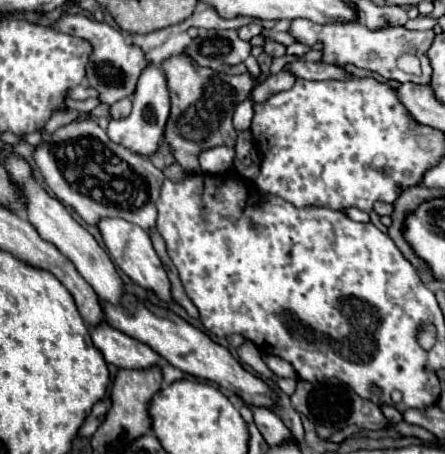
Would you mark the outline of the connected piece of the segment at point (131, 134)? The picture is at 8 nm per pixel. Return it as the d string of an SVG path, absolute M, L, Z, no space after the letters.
M148 63L148 67L142 69L140 79L136 83L136 91L132 95L132 113L126 119L120 121L110 121L108 125L108 137L134 151L140 155L152 155L156 151L156 147L162 143L162 131L166 125L170 113L170 93L168 93L168 83L166 83L166 75L162 65L156 63Z

